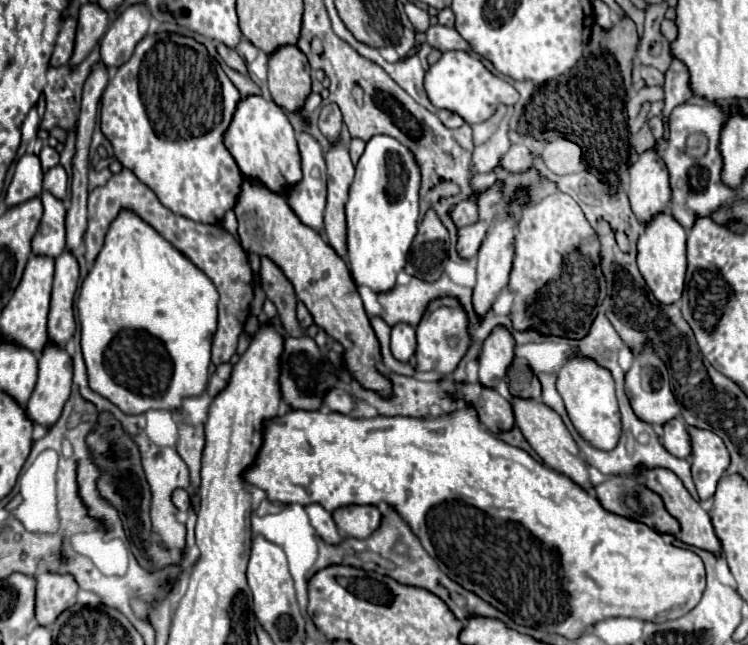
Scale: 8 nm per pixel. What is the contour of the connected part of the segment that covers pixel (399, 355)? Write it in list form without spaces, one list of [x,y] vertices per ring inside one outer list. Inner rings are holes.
[[[395,324],[391,328],[391,352],[397,360],[407,362],[415,354],[415,328],[409,324]]]

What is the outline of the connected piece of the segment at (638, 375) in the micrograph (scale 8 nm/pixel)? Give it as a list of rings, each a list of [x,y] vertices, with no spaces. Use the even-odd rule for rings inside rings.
[[[645,344],[643,350],[639,354],[635,354],[633,358],[633,366],[631,370],[625,374],[625,392],[627,398],[631,402],[633,412],[649,424],[665,424],[667,420],[679,416],[679,406],[677,400],[671,392],[669,386],[669,370],[667,364],[659,358],[659,354],[653,350],[651,344]]]

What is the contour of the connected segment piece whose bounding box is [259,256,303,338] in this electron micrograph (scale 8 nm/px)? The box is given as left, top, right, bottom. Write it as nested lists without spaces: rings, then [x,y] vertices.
[[[267,256],[261,258],[259,274],[261,274],[261,284],[263,284],[267,298],[277,308],[277,316],[281,320],[285,334],[293,334],[293,338],[299,338],[303,334],[303,330],[301,330],[297,316],[295,316],[297,298],[295,298],[291,282],[285,278],[281,268],[273,260],[269,260]]]

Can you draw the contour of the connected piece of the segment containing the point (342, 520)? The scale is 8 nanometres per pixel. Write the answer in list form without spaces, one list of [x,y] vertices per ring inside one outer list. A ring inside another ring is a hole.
[[[343,506],[333,512],[333,520],[337,528],[353,538],[367,538],[377,530],[381,522],[381,512],[377,506]]]

